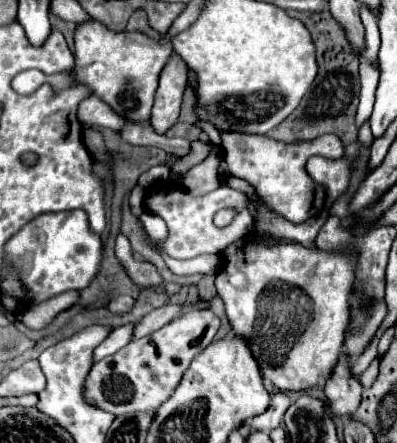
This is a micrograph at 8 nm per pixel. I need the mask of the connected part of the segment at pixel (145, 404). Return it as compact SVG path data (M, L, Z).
M196 310L172 320L140 340L130 342L116 354L102 358L90 368L88 378L84 380L84 400L100 410L108 410L114 416L136 410L154 412L164 400L170 398L172 390L176 390L194 356L212 342L218 326L220 320L214 312Z

